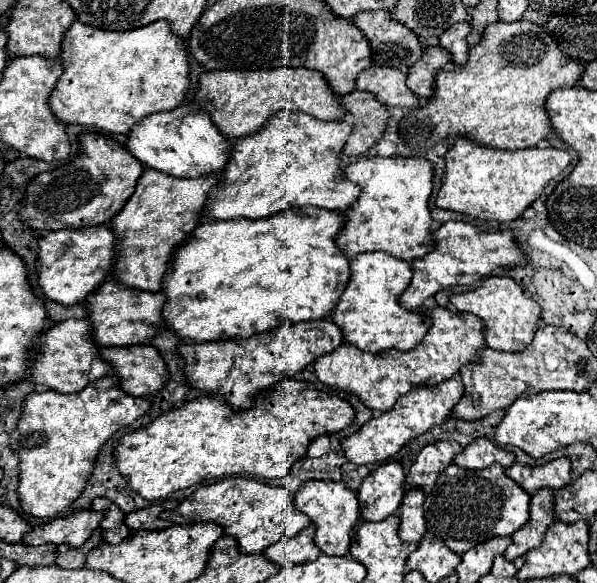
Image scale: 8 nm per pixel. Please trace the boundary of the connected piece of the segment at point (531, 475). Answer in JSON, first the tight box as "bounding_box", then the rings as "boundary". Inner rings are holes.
{"bounding_box":[505,458,571,494],"boundary":[[[557,458],[543,466],[527,466],[515,462],[511,468],[505,470],[509,478],[513,478],[527,494],[535,494],[541,488],[559,490],[571,482],[571,468],[569,458]]]}

